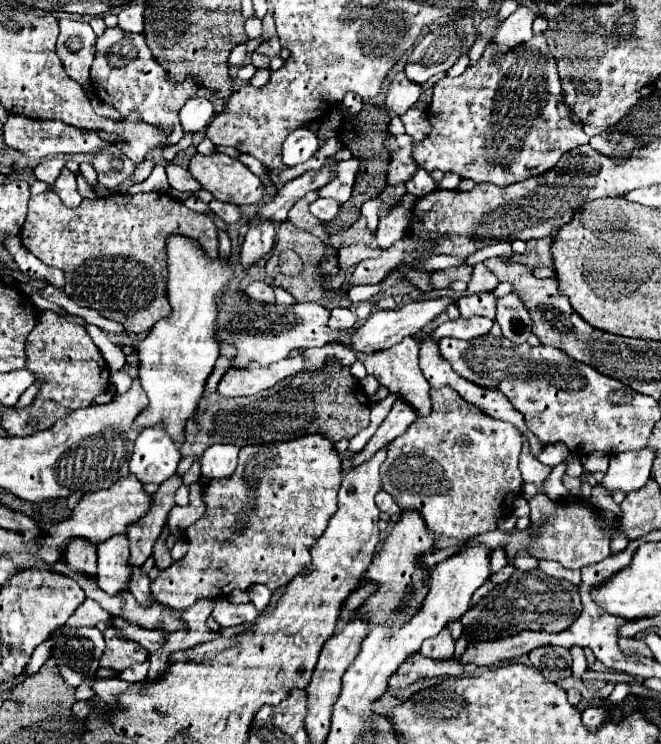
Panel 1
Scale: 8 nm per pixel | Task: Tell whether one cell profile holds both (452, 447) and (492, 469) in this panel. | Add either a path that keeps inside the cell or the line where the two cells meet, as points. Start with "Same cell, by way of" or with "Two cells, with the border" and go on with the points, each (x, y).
Same cell, by way of (467, 462)

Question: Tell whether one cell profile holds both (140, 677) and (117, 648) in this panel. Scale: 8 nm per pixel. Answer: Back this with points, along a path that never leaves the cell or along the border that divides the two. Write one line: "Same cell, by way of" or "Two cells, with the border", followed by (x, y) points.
Two cells, with the border (119, 672), (123, 671), (124, 669), (127, 669), (128, 667), (133, 667), (135, 666), (135, 664), (144, 663), (144, 661), (148, 660)

